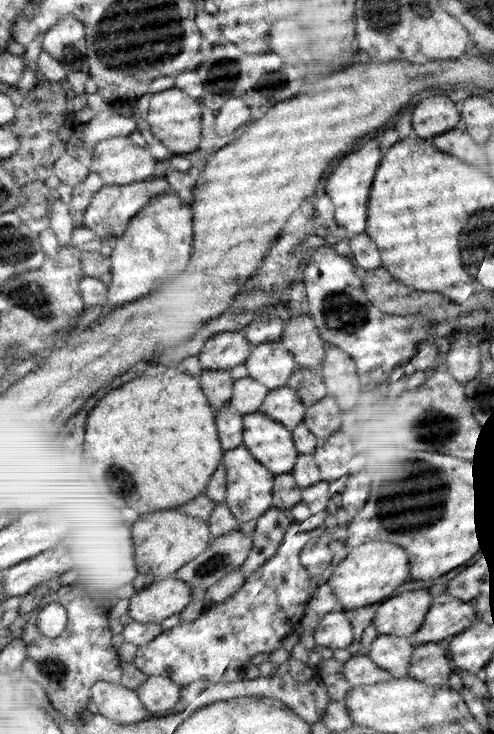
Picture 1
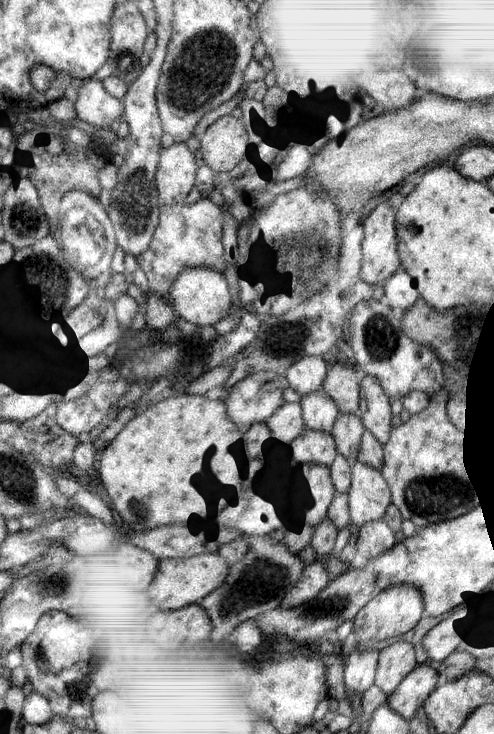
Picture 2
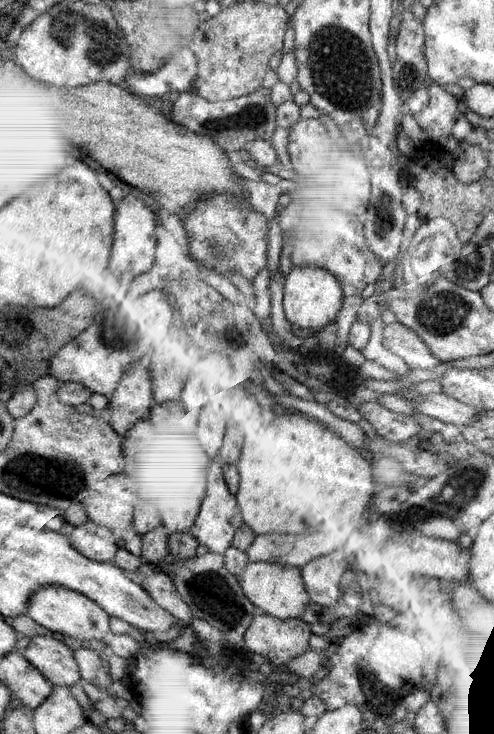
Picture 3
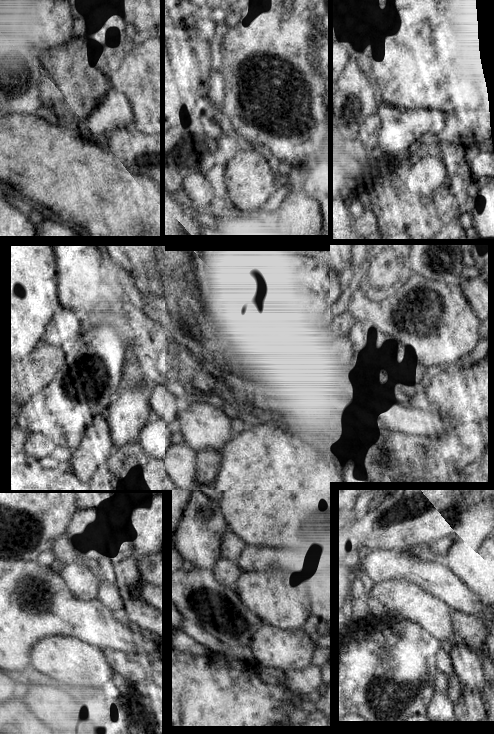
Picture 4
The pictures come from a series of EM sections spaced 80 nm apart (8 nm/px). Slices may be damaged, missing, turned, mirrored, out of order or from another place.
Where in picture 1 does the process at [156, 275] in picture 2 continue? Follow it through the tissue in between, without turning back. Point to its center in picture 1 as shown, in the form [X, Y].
[108, 215]

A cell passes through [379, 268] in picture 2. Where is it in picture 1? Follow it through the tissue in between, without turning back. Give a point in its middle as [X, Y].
[349, 186]

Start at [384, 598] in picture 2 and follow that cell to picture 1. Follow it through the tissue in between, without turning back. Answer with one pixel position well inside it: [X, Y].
[375, 571]

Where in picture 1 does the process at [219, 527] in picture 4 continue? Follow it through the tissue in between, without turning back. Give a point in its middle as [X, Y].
[250, 485]

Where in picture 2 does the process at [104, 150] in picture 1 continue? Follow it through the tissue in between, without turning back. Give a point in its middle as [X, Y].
[176, 173]

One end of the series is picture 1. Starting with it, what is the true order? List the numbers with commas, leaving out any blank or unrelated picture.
1, 4, 3, 2

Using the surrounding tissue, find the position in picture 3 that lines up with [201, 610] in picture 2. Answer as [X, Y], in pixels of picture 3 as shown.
[256, 622]

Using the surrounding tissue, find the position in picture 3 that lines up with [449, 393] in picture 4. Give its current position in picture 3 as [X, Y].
[467, 381]

